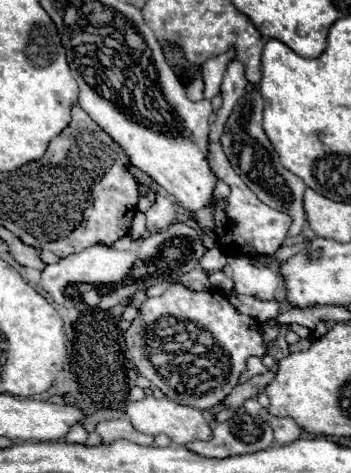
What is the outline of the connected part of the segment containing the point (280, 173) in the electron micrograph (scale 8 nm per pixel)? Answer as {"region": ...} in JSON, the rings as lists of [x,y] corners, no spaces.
{"region":[[[252,89],[244,97],[240,97],[232,115],[228,117],[228,123],[224,127],[224,135],[220,137],[222,149],[228,155],[234,171],[258,195],[258,199],[262,203],[266,203],[268,207],[274,207],[278,211],[286,211],[292,217],[294,223],[292,223],[290,231],[296,231],[296,235],[298,235],[302,231],[302,225],[304,225],[302,195],[304,195],[306,185],[300,177],[290,173],[278,161],[278,155],[276,155],[270,139],[266,137],[264,129],[262,129],[262,107],[264,107],[264,99],[262,99],[260,89]]]}

